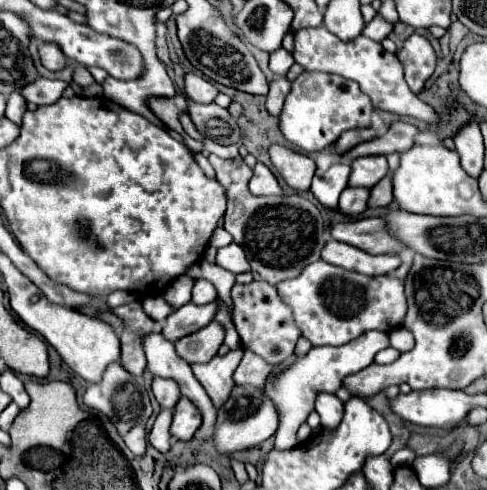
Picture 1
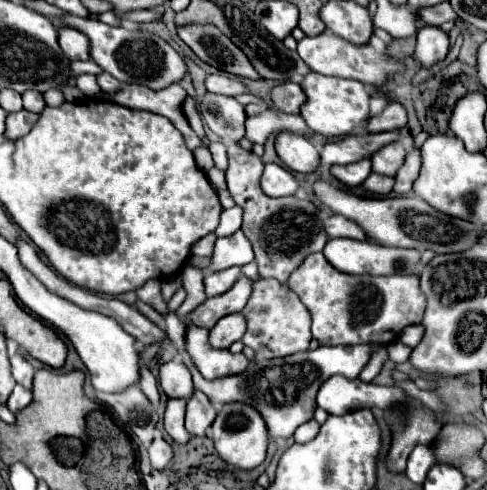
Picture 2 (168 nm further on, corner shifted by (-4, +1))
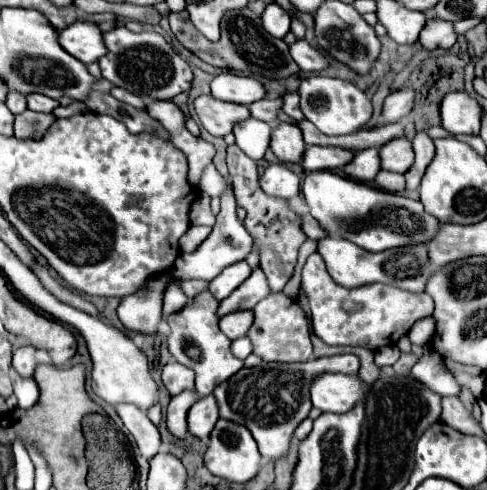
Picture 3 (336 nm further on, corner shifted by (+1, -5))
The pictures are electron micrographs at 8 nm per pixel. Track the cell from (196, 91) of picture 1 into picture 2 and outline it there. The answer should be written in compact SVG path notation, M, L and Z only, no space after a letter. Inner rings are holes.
M210 74L206 78L206 88L208 88L208 92L224 94L224 96L238 96L238 94L248 92L248 88L240 80L230 78L226 74Z

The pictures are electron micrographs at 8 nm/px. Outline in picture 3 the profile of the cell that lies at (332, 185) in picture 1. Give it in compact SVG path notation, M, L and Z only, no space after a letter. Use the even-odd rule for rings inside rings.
M367 148L355 154L355 158L343 166L343 172L347 178L357 182L373 182L373 176L381 170L379 166L379 150Z

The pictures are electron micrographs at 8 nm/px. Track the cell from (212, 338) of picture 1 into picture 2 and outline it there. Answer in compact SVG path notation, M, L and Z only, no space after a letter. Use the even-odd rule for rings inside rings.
M228 314L218 320L218 324L210 330L210 344L214 348L228 348L232 342L240 340L246 332L246 318L242 314Z

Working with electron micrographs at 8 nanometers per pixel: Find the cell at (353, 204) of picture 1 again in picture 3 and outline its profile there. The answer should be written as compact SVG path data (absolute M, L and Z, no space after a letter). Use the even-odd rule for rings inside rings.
M381 170L381 172L375 176L375 186L377 186L379 190L385 190L385 192L403 194L403 190L405 190L405 178L403 178L401 174Z

